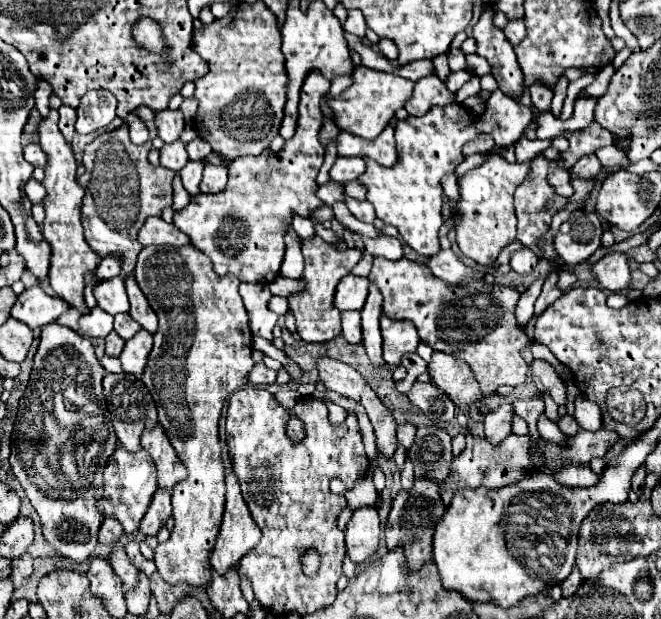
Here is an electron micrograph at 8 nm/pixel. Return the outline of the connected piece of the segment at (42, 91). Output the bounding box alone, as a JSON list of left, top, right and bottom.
[34,77,52,118]

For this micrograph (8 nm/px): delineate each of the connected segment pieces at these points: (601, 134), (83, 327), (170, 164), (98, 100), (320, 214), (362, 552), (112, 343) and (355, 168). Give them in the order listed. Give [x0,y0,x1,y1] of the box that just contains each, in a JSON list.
[[562,122,612,168],[80,308,114,338],[160,140,188,172],[76,92,116,134],[309,206,334,223],[346,508,380,562],[106,332,124,358],[330,158,366,184]]

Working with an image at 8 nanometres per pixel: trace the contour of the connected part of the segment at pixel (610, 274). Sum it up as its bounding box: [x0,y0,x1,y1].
[592,252,630,292]

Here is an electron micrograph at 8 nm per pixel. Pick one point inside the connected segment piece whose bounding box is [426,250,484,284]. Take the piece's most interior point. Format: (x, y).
(445, 265)

